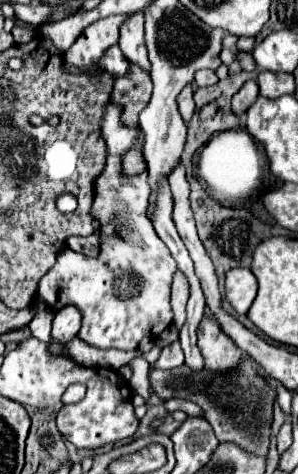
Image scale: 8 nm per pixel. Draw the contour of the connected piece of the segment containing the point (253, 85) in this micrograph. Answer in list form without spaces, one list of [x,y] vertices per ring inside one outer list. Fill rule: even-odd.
[[[247,80],[247,82],[241,86],[241,90],[233,96],[233,112],[235,112],[237,116],[243,116],[245,110],[257,100],[257,96],[259,96],[259,86],[257,86],[257,82],[255,82],[255,80]]]

